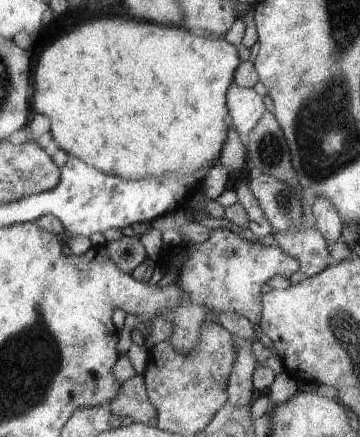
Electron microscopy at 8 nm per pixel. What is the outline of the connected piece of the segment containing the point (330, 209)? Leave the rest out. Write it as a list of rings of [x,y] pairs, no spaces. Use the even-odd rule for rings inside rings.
[[[315,198],[311,204],[311,214],[315,218],[317,230],[323,234],[323,238],[329,242],[339,244],[341,242],[341,230],[343,220],[337,214],[337,208],[327,198]]]

